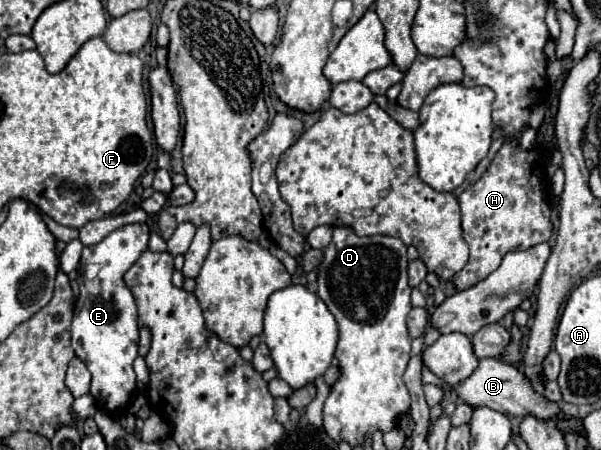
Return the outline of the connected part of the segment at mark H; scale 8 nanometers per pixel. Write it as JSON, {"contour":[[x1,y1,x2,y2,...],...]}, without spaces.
{"contour":[[518,137,506,139,502,149,492,159,486,173,458,197,462,207,464,241,470,247,470,259,462,271,452,277,456,291,464,291,490,275,502,257,516,247,532,247,552,237,552,207,550,207,550,177,546,175,546,151,522,149]]}

